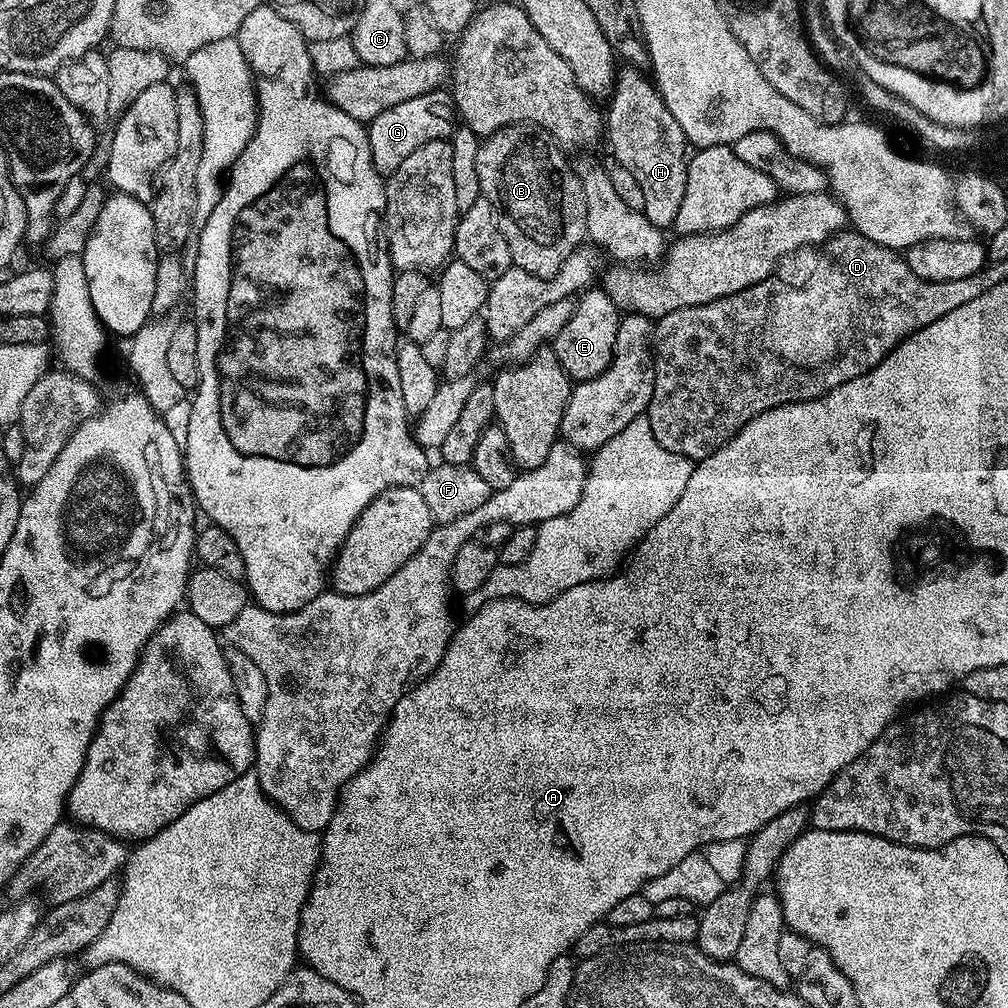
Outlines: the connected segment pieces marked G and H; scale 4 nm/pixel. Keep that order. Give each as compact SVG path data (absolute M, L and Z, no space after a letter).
M437 90L418 94L418 98L410 98L406 102L398 102L398 106L390 106L390 110L382 110L378 118L367 125L370 154L381 176L392 175L418 146L426 146L426 142L448 140L458 124L458 113L452 97L447 91Z
M624 66L617 71L616 82L612 85L610 99L606 108L606 140L608 136L608 148L611 159L622 162L630 175L638 181L642 190L642 206L644 217L654 226L662 230L673 227L678 218L678 210L682 206L682 198L686 194L686 174L690 159L690 145L686 134L682 134L682 126L674 122L674 114L666 106L666 102L660 96L655 83L641 69Z

